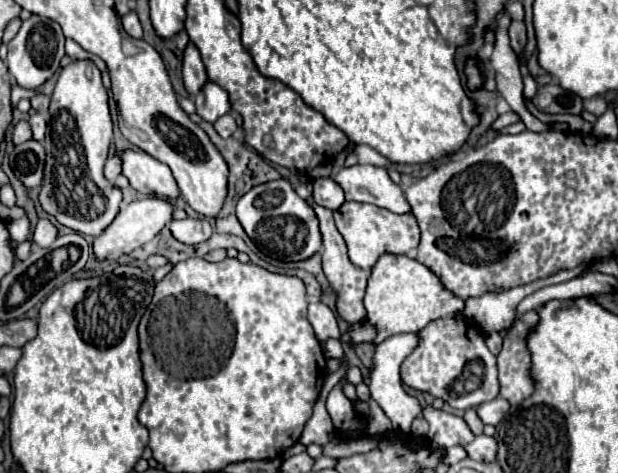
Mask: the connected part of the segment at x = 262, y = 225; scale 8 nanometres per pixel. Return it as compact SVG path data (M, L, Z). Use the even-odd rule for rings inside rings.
M286 178L264 182L248 190L236 204L236 216L258 250L282 262L300 262L314 256L322 246L314 208L302 200Z

